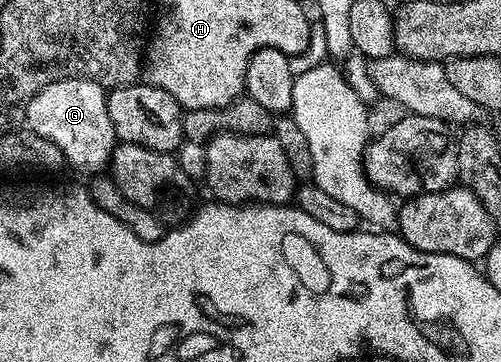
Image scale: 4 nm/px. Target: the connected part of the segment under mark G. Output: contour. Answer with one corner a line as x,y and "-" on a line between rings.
67,77
64,81
50,83
44,89
38,90
26,101
26,125
33,133
42,135
42,139
50,139
58,151
62,151
65,162
76,169
85,169
88,175
96,175
100,169
112,160
112,151
118,144
114,131
114,123
110,123
108,114
108,93
104,86
96,81
87,81
84,77

